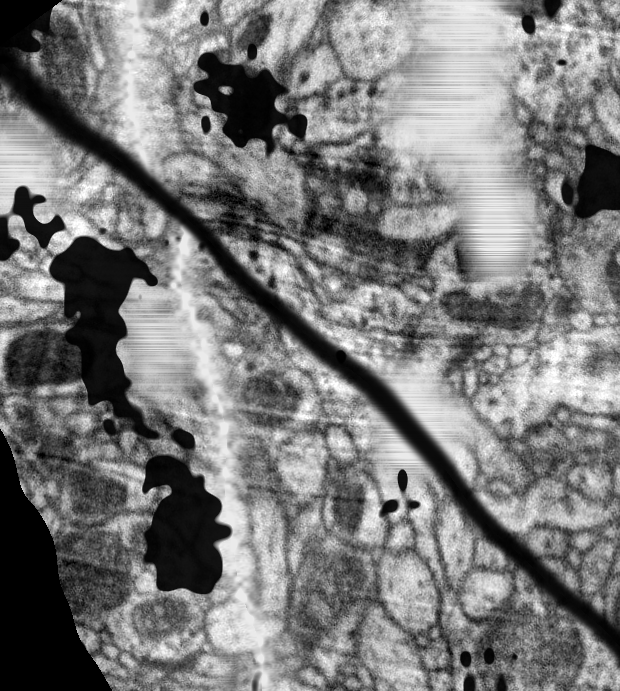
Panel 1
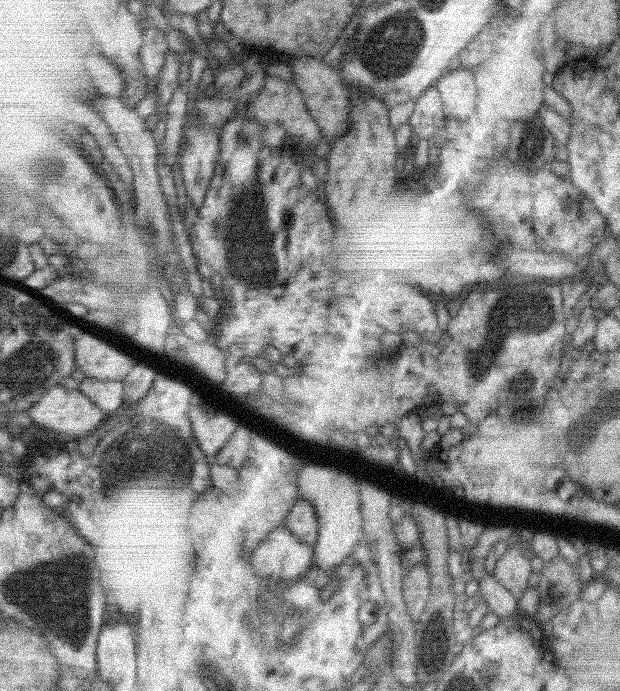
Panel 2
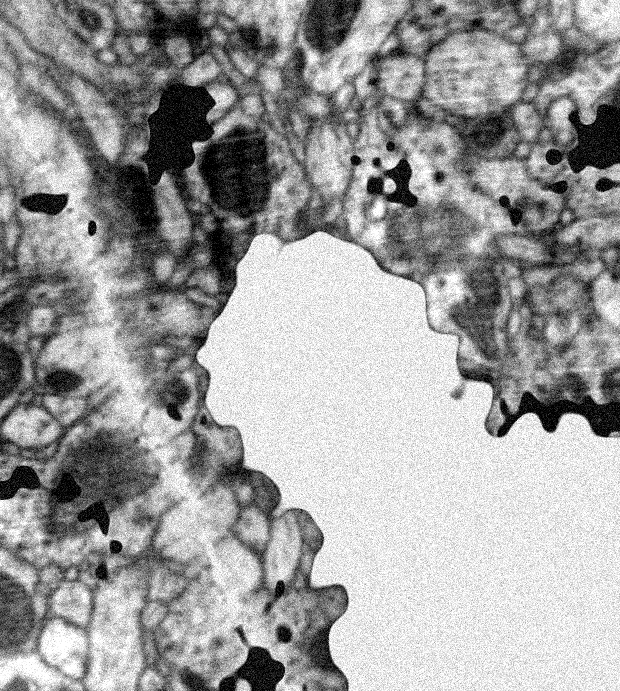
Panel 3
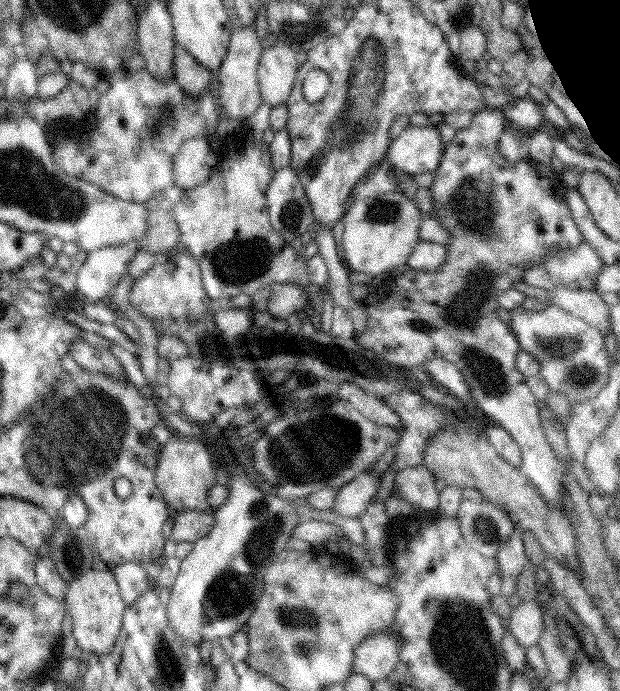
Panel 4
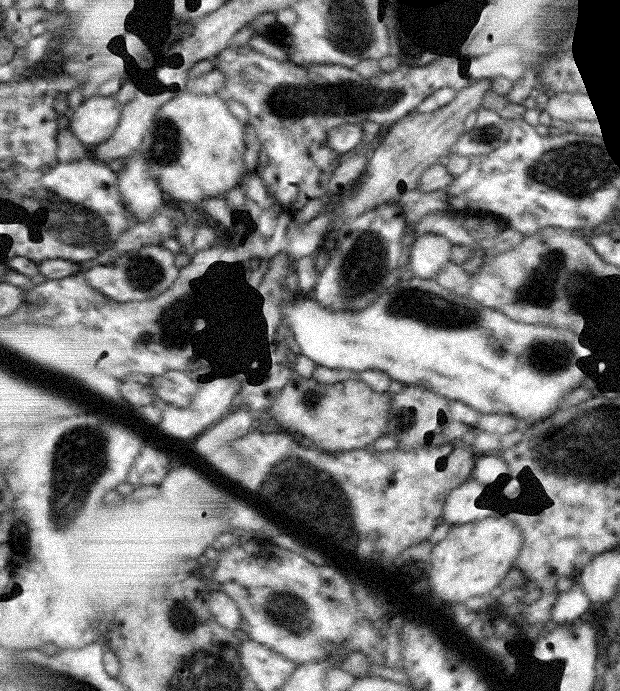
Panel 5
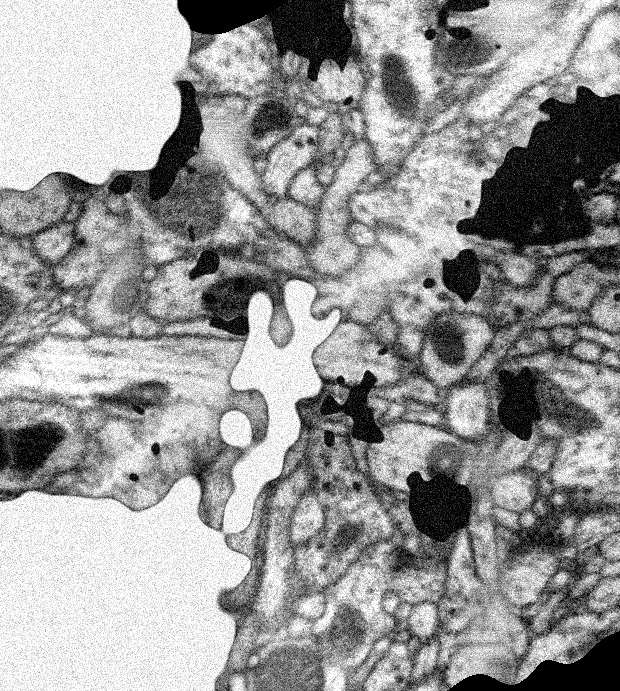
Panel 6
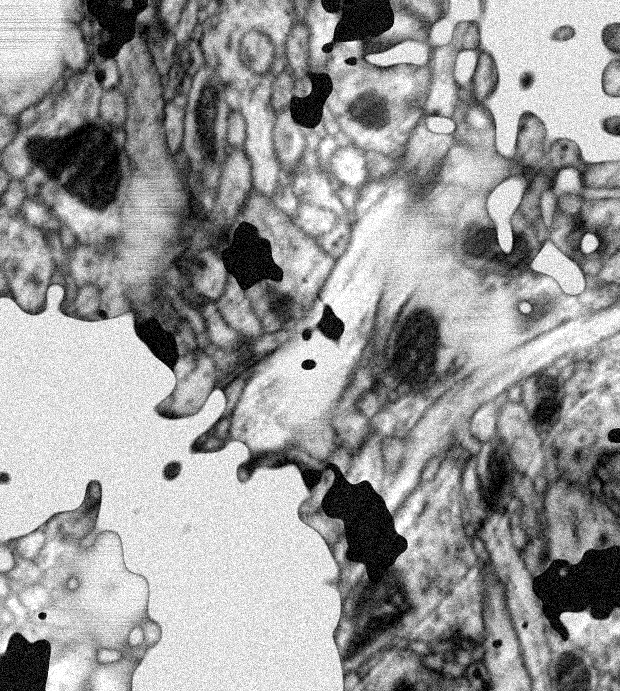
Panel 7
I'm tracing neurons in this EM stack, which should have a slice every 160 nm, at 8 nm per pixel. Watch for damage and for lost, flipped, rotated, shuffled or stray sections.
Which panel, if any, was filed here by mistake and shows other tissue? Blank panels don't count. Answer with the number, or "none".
none

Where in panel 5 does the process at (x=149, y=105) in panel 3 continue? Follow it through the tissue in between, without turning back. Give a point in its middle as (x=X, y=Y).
(x=160, y=336)

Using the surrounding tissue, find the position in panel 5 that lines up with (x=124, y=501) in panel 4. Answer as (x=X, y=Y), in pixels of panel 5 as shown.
(x=382, y=483)

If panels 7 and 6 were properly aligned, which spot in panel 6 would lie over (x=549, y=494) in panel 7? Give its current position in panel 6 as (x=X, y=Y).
(x=327, y=95)

